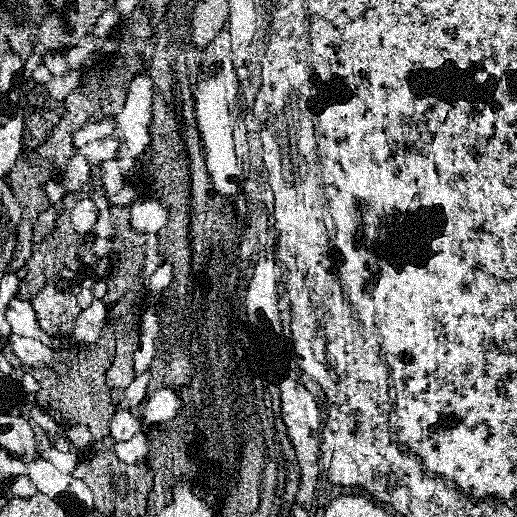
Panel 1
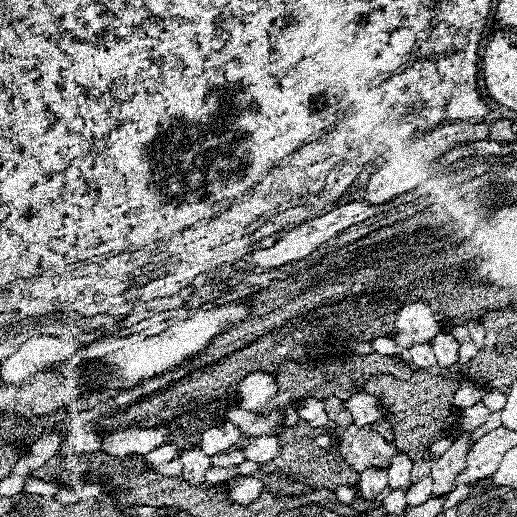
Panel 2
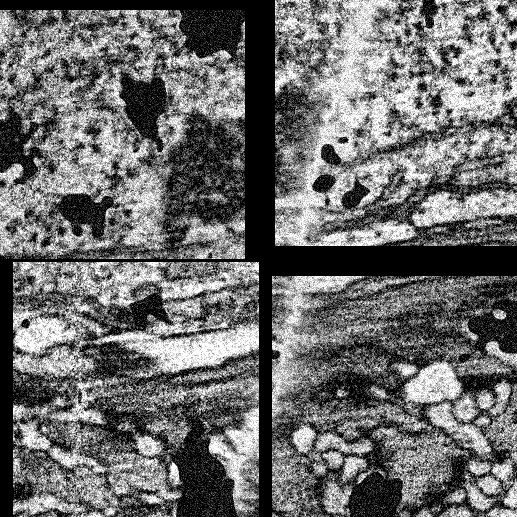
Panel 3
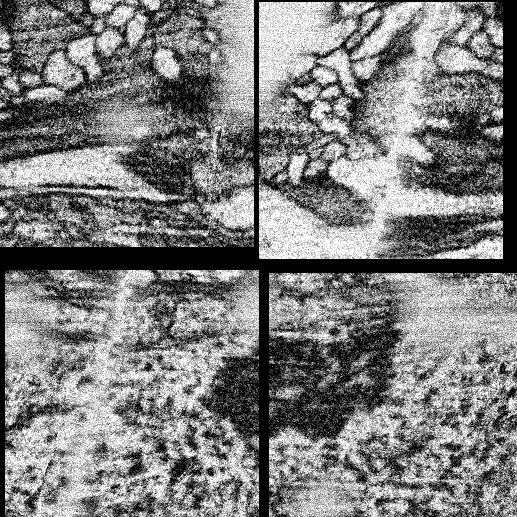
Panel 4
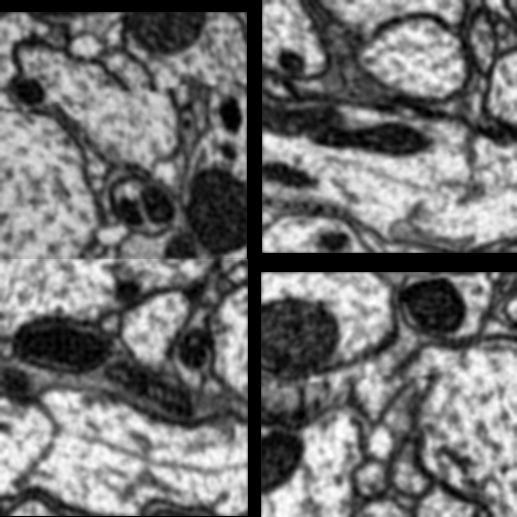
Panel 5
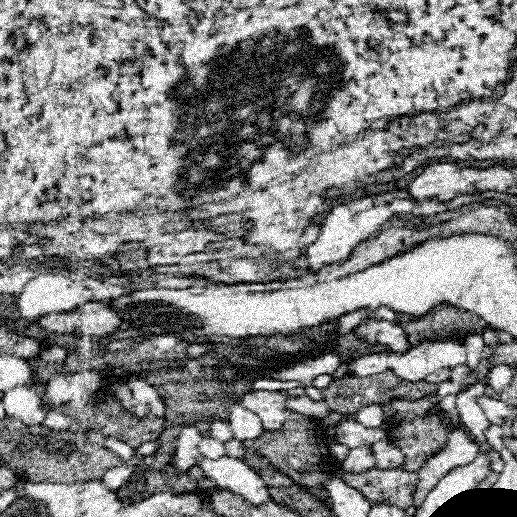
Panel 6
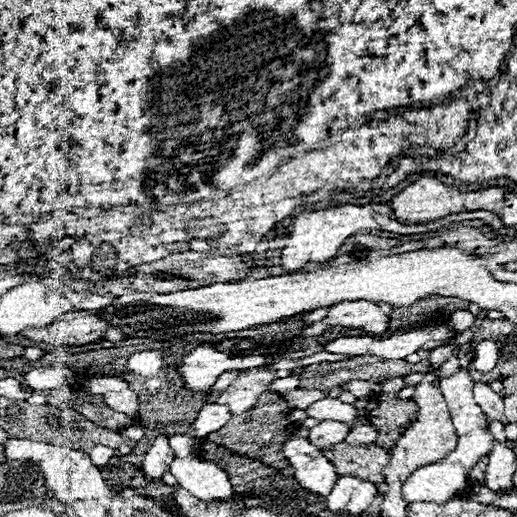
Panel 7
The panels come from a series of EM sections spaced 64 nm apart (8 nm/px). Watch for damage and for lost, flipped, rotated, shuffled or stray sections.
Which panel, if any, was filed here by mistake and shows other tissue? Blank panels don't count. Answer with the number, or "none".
5

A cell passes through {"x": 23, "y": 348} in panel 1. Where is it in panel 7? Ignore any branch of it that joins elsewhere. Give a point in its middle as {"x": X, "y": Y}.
{"x": 353, "y": 493}

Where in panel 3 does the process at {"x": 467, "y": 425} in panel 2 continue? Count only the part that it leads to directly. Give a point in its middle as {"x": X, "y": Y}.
{"x": 488, "y": 485}

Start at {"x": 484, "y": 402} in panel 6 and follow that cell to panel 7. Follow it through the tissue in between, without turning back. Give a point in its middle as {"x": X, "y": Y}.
{"x": 492, "y": 403}

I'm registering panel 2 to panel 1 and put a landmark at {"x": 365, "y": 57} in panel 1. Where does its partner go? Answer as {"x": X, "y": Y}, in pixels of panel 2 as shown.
{"x": 49, "y": 214}

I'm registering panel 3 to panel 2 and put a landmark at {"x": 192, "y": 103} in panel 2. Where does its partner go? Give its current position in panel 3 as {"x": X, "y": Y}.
{"x": 236, "y": 123}

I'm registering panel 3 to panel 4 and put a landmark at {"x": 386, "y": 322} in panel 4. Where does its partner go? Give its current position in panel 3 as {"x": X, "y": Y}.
{"x": 169, "y": 247}

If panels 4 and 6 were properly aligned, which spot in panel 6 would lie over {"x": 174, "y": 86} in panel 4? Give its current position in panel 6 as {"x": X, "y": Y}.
{"x": 137, "y": 380}

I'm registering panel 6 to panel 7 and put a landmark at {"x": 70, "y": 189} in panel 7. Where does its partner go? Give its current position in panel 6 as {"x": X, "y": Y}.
{"x": 83, "y": 200}

